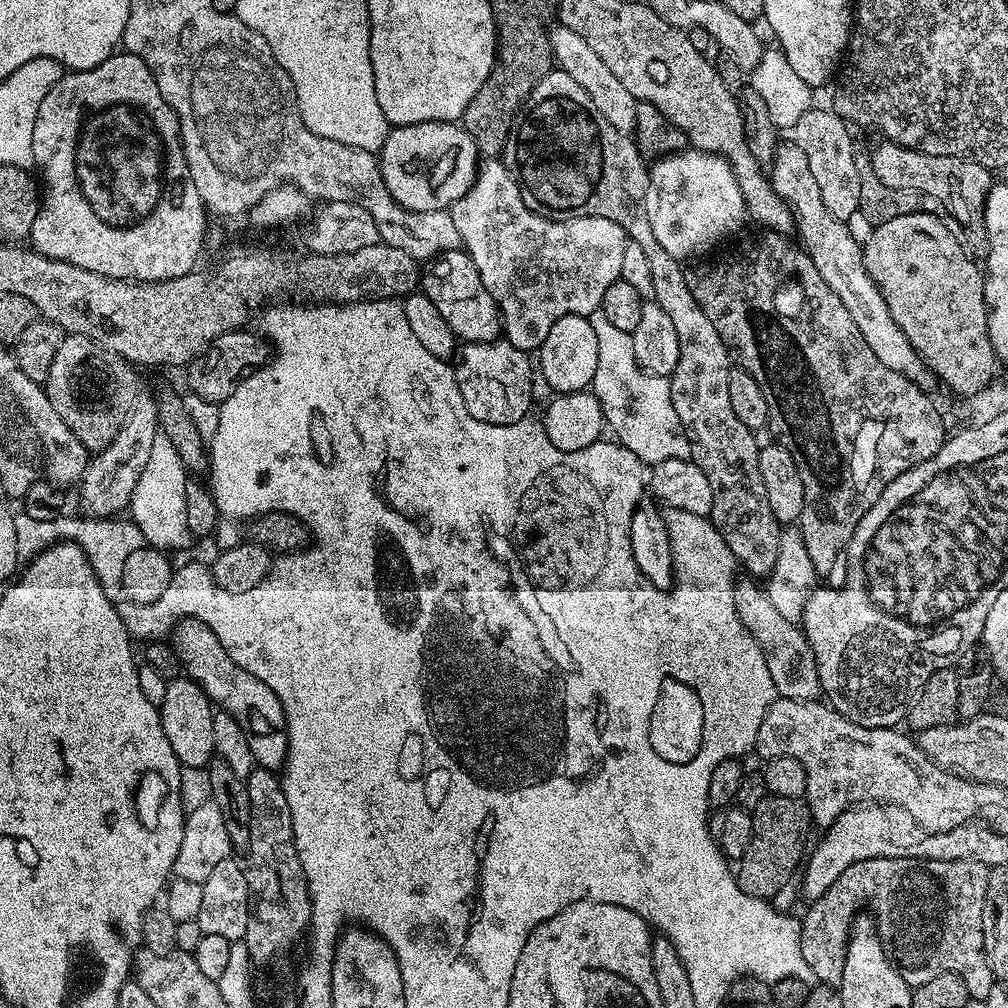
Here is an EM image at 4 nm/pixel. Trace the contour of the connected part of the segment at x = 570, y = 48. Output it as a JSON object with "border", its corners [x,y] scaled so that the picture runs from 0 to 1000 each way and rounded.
{"border":[[[555,22],[544,28],[544,41],[551,66],[565,73],[565,77],[569,77],[569,81],[573,81],[573,85],[577,85],[577,89],[585,93],[585,101],[593,105],[597,117],[601,117],[601,121],[609,124],[614,131],[630,132],[633,100],[629,93],[625,93],[625,89],[621,89],[621,85],[617,85],[617,81],[613,81],[610,73],[601,66],[601,62],[593,58],[593,53],[570,30],[565,30],[565,26]]]}

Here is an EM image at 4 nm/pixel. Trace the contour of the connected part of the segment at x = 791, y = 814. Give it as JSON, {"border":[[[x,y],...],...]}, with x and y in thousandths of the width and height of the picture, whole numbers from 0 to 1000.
{"border":[[[763,788],[756,792],[756,796],[752,796],[750,802],[745,803],[745,808],[748,827],[740,847],[729,862],[730,873],[740,887],[765,894],[766,889],[772,888],[785,875],[789,865],[791,868],[799,852],[803,840],[802,828],[808,824],[806,806],[802,803],[801,793],[793,790],[776,792]]]}

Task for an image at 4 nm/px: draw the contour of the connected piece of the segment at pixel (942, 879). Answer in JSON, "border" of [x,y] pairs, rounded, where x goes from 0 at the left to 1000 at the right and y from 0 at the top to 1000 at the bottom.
{"border":[[[882,847],[875,851],[847,855],[847,859],[842,859],[835,863],[835,867],[831,867],[831,875],[827,875],[827,879],[823,879],[823,883],[819,883],[815,891],[801,898],[802,906],[794,913],[794,934],[796,947],[804,957],[804,962],[808,962],[814,977],[833,977],[841,930],[845,927],[845,914],[856,902],[853,900],[861,897],[860,904],[869,914],[869,925],[873,928],[877,945],[883,949],[891,966],[895,966],[901,977],[923,974],[923,970],[928,970],[930,966],[950,966],[958,974],[958,982],[965,993],[979,992],[986,978],[984,959],[980,957],[980,948],[976,944],[976,901],[978,905],[981,858],[962,851],[918,853],[908,847],[893,848]]]}

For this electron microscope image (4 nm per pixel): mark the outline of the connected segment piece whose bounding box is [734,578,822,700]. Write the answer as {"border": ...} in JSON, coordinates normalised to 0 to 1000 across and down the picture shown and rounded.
{"border":[[[734,573],[730,576],[728,599],[730,608],[760,653],[760,665],[764,665],[764,673],[768,673],[771,691],[779,694],[808,694],[814,689],[813,670],[808,653],[808,645],[798,631],[797,622],[793,618],[782,615],[772,607],[762,592],[761,586],[754,583],[749,574]]]}

